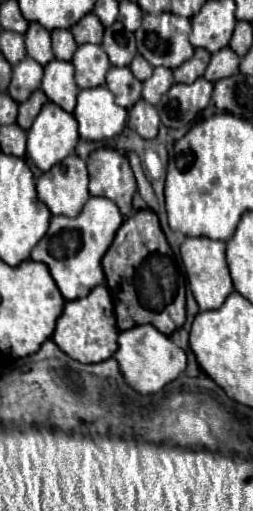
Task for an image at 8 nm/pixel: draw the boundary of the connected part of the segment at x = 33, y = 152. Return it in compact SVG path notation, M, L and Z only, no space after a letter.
M48 102L28 130L26 156L46 172L50 166L70 156L78 140L78 122L74 122L74 116L54 102Z

